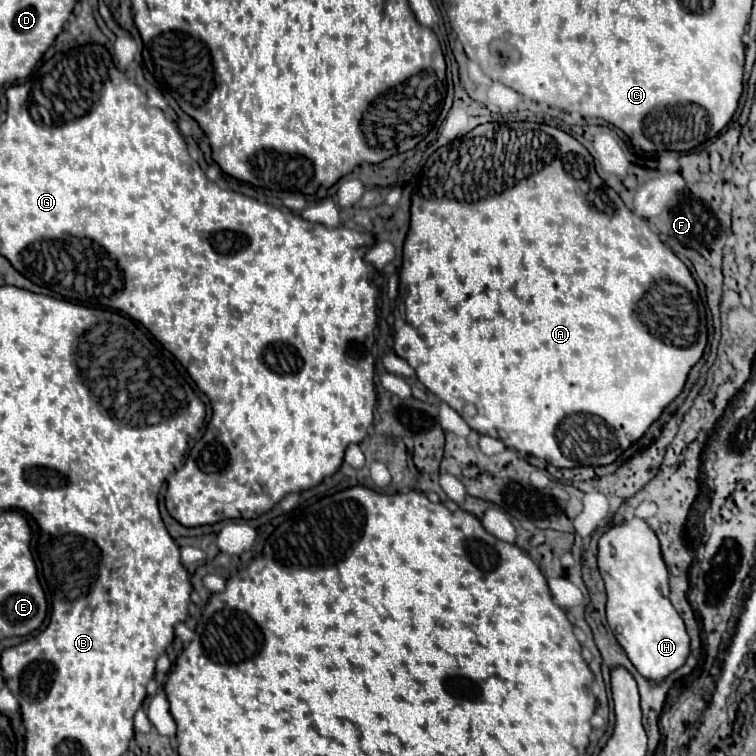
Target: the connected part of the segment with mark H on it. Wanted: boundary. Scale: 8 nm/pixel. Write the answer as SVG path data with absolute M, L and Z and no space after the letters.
M641 517L625 519L623 523L611 527L599 539L599 571L607 589L607 621L613 629L619 645L625 649L627 657L633 661L643 677L661 681L667 673L673 673L683 665L689 655L689 635L685 631L683 619L669 601L669 573L661 555L661 543L655 531Z

